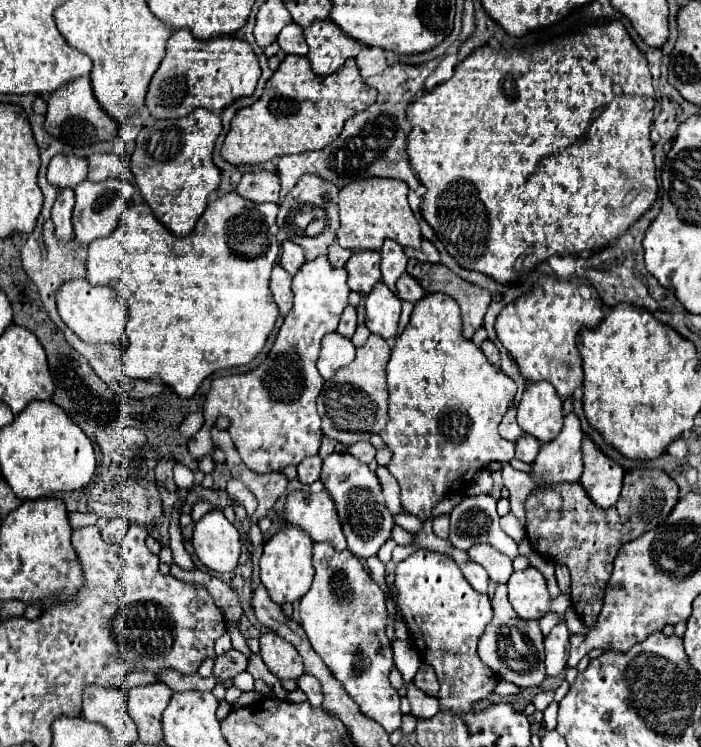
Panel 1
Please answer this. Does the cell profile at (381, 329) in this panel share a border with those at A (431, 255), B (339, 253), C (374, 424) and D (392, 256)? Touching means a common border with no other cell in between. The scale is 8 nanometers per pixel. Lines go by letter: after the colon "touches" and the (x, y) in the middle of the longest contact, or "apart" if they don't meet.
A: apart
B: apart
C: touches (381, 336)
D: touches (387, 286)

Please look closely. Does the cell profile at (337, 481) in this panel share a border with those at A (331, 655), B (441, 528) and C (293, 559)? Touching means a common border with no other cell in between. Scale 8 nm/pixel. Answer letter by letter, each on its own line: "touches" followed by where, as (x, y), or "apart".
A: touches (354, 554)
B: apart
C: apart

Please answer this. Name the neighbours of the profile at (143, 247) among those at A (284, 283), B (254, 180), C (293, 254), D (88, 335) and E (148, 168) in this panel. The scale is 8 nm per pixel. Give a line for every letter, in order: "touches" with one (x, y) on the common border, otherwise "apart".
A: touches (271, 290)
B: touches (252, 200)
C: touches (278, 253)
D: touches (120, 296)
E: touches (166, 226)

